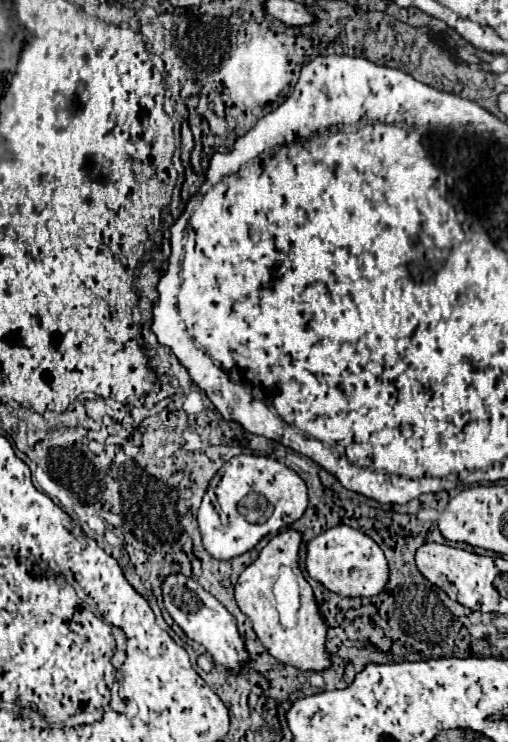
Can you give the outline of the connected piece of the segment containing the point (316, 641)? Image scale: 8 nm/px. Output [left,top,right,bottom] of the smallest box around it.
[234,530,330,670]

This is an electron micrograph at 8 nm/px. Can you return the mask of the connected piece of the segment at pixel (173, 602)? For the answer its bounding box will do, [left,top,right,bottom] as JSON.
[162,574,248,672]

